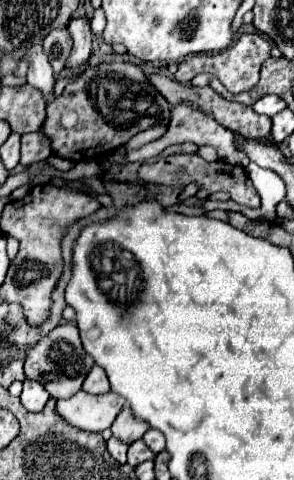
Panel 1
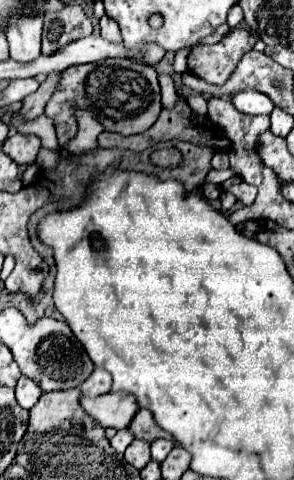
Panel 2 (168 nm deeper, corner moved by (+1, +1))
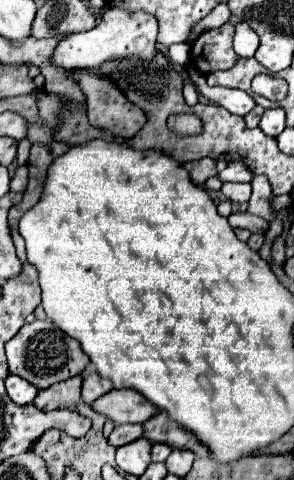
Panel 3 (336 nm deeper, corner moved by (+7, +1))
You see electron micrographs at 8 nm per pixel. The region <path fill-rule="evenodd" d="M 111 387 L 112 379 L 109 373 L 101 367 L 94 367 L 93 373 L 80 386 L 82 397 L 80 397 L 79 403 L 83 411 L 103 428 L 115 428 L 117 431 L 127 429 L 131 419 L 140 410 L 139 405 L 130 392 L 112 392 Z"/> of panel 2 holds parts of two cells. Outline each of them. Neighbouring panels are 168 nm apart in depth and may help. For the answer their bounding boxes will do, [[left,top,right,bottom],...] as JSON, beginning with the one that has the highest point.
[[80,367,112,398],[80,392,139,429]]

